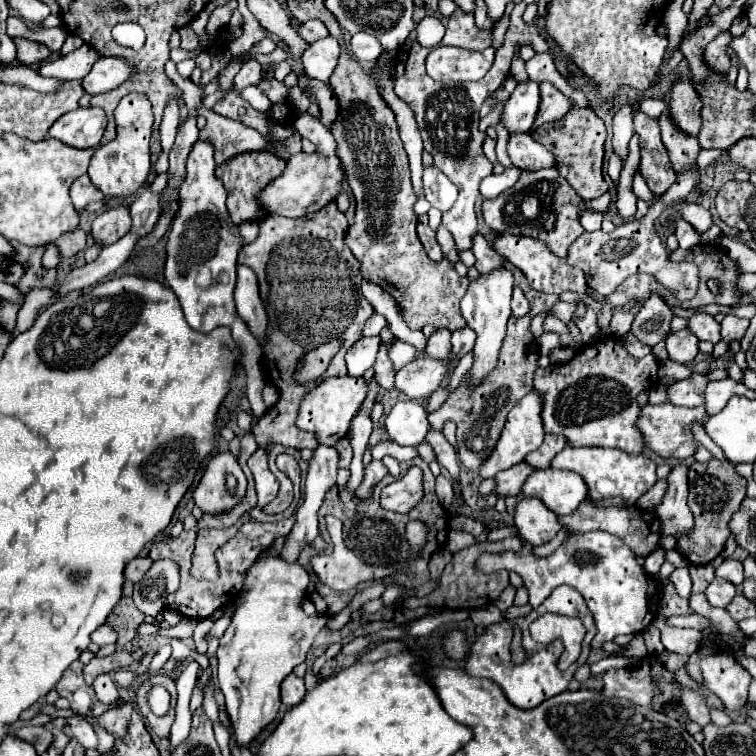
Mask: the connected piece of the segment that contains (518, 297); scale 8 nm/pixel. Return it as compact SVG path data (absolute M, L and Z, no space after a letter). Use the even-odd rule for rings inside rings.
M515 288L513 290L511 312L513 312L513 316L525 316L525 314L529 314L529 302L527 302L525 294L521 292L521 288Z

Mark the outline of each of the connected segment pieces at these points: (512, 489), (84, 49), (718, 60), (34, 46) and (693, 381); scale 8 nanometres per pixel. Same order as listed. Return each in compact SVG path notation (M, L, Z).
M525 462L521 464L515 464L513 468L507 468L503 472L499 472L495 476L495 494L501 496L501 498L507 498L507 496L519 496L521 492L521 486L525 482L525 478L531 474L533 468L529 468Z
M83 44L77 50L61 55L57 60L44 62L39 72L45 77L56 77L61 80L77 80L84 78L98 60L100 54Z
M729 30L721 32L705 50L705 62L711 64L713 70L721 70L727 72L731 66L731 58L729 58L729 44L731 44L733 36Z
M15 38L13 40L15 46L17 46L17 60L25 66L33 66L37 62L43 62L49 58L51 50L45 48L43 44L39 42L33 42L33 40L25 40L25 38Z
M693 374L687 380L677 380L667 386L667 400L675 406L703 406L703 392L709 380L703 374Z

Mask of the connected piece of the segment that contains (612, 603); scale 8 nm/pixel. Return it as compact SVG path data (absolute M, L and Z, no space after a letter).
M601 530L569 534L549 558L535 558L531 554L531 544L525 542L519 554L481 554L477 566L483 572L495 572L501 568L517 572L529 590L529 604L533 608L537 608L561 584L577 588L595 618L597 634L593 638L593 648L601 648L619 634L643 632L653 622L659 604L659 584L635 562L635 554L623 544L623 540Z

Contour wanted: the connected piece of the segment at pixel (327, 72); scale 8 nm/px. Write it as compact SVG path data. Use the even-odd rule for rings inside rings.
M327 36L323 40L317 40L309 44L309 48L303 54L303 68L309 78L329 82L329 76L333 74L337 60L339 60L341 48L339 42L333 36Z

